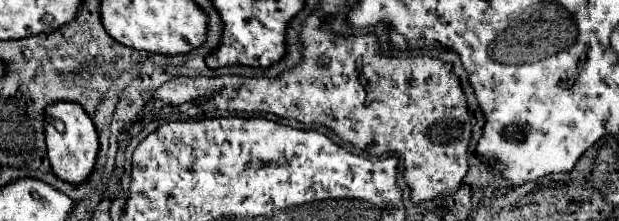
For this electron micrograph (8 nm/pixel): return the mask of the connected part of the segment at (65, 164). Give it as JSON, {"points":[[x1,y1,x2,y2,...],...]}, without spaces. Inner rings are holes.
{"points":[[58,102,54,106,46,108,46,114,50,114,50,122,46,122,46,146,48,146,48,158,52,164,52,172,68,182,68,184,84,184,88,182,90,174,94,172,96,158,98,158,98,132,92,122,92,118,78,106,70,102],[54,120,64,122,64,132,58,132,54,128]]}

